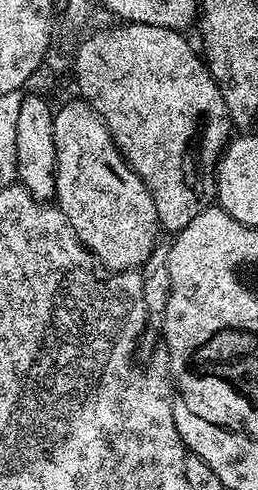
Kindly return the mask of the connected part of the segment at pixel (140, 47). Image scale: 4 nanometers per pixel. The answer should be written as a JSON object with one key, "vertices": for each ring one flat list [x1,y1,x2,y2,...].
{"vertices":[[131,21,117,25,119,26,105,26,102,30,95,31,94,34,89,32,82,37,77,55,74,58,71,74,72,77,77,77,77,90,81,93,78,95,88,102,92,110,101,117,103,124,107,124,107,128,117,145,117,150,129,161,129,167,141,177,147,192,151,192,151,200,155,200,155,212,160,229,178,232,187,228,187,224,191,224,191,220,195,220,195,216,199,216,199,212,203,212,209,206,214,205,217,197,217,172,221,155,231,138,231,133,229,134,231,123,227,104,223,100,223,92,218,88,213,75,209,73,208,65,199,57,198,51,196,54,189,47,189,42,184,38,185,34,182,31,167,27,152,27,151,24]]}

